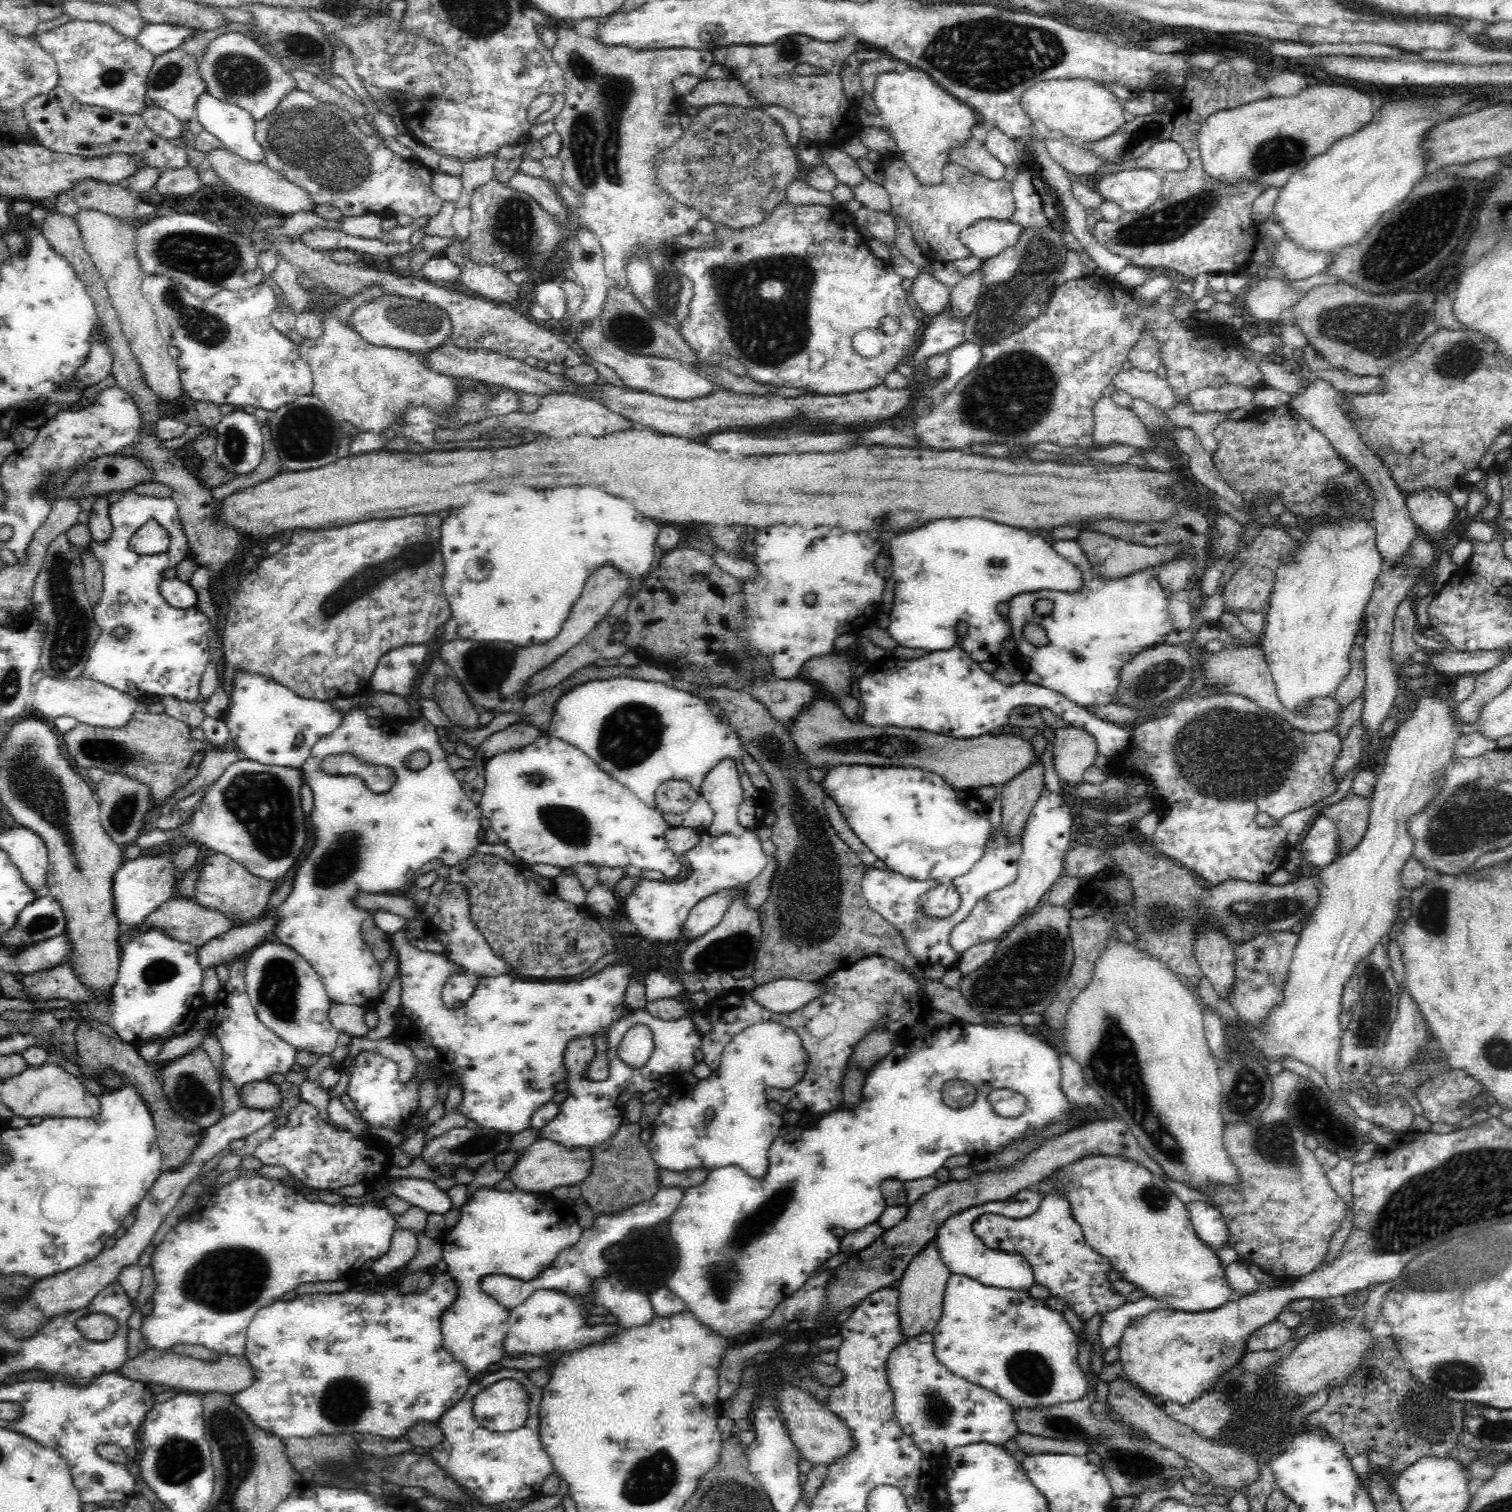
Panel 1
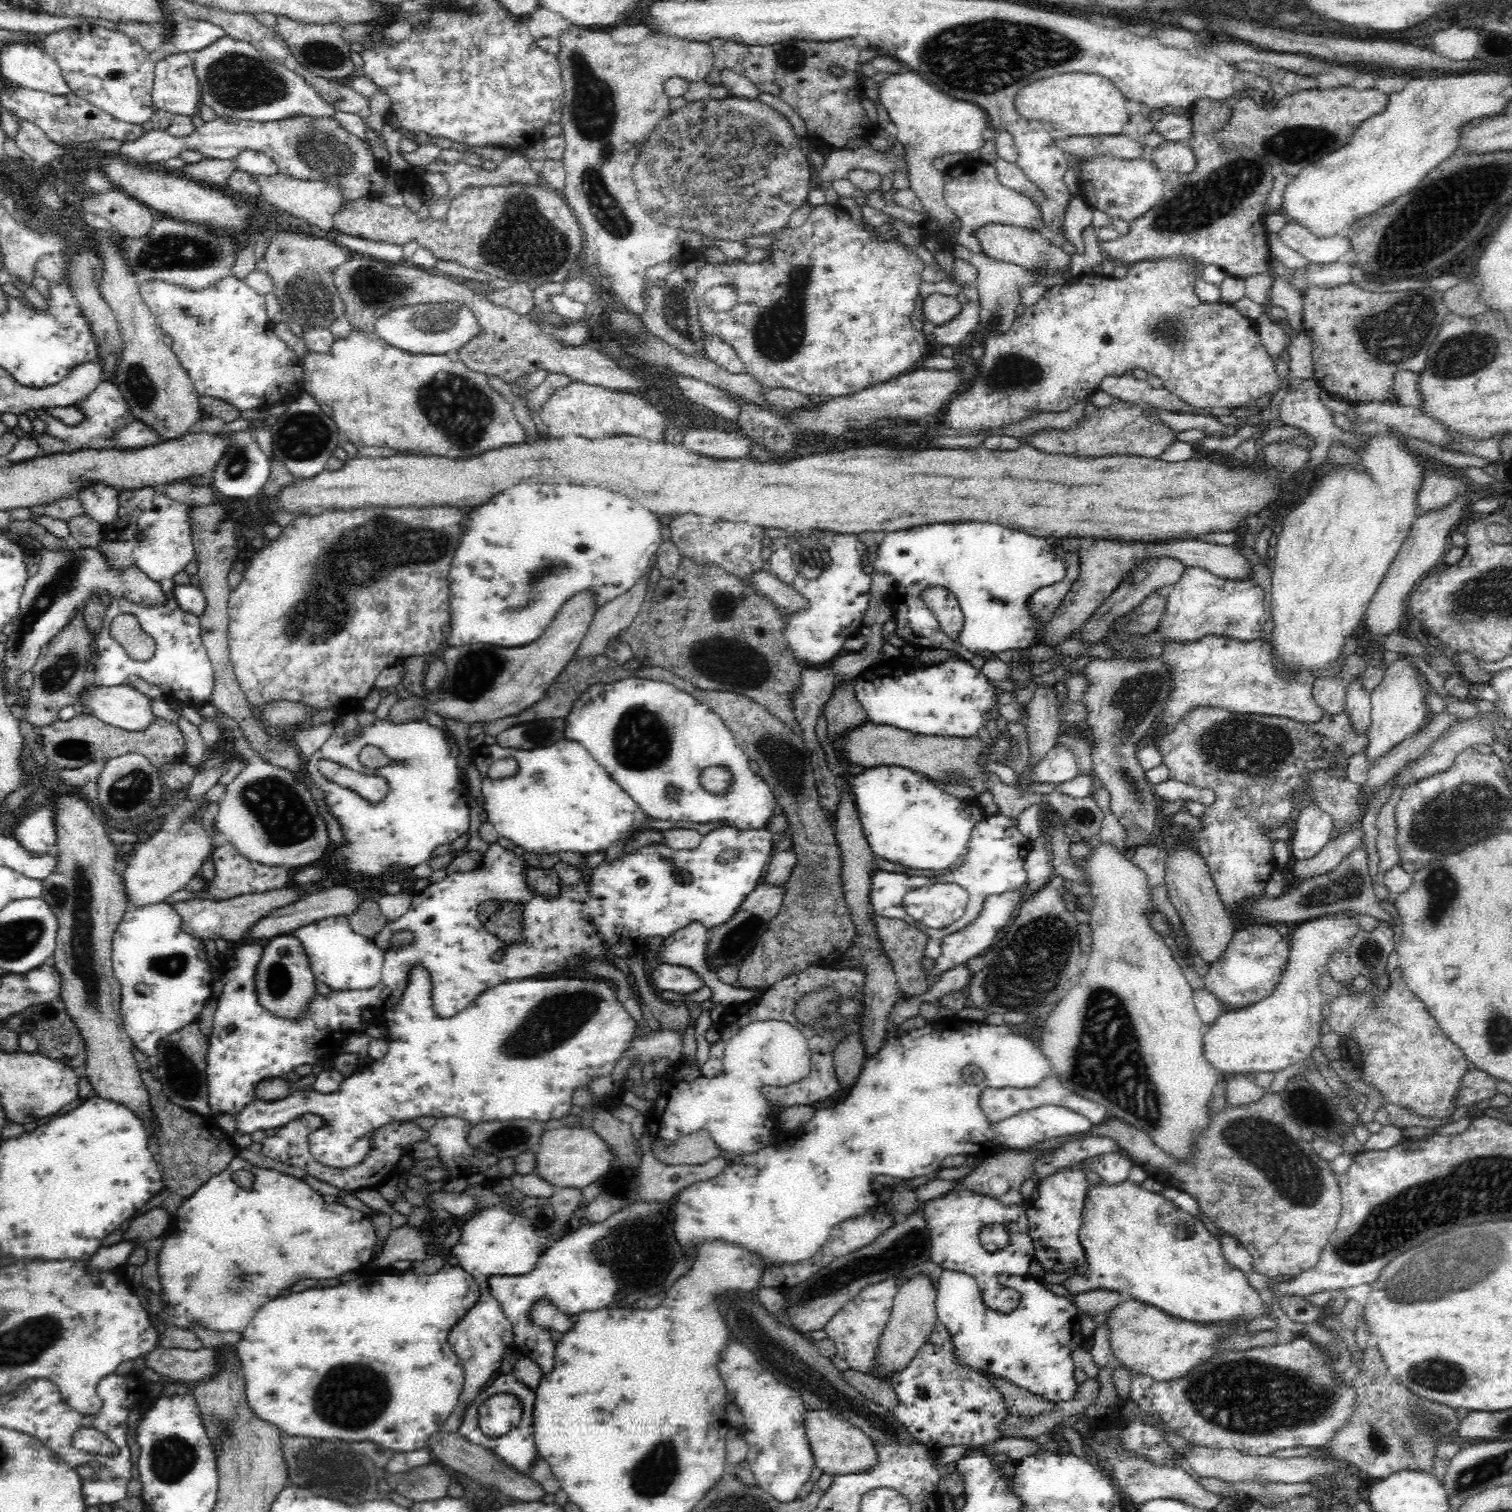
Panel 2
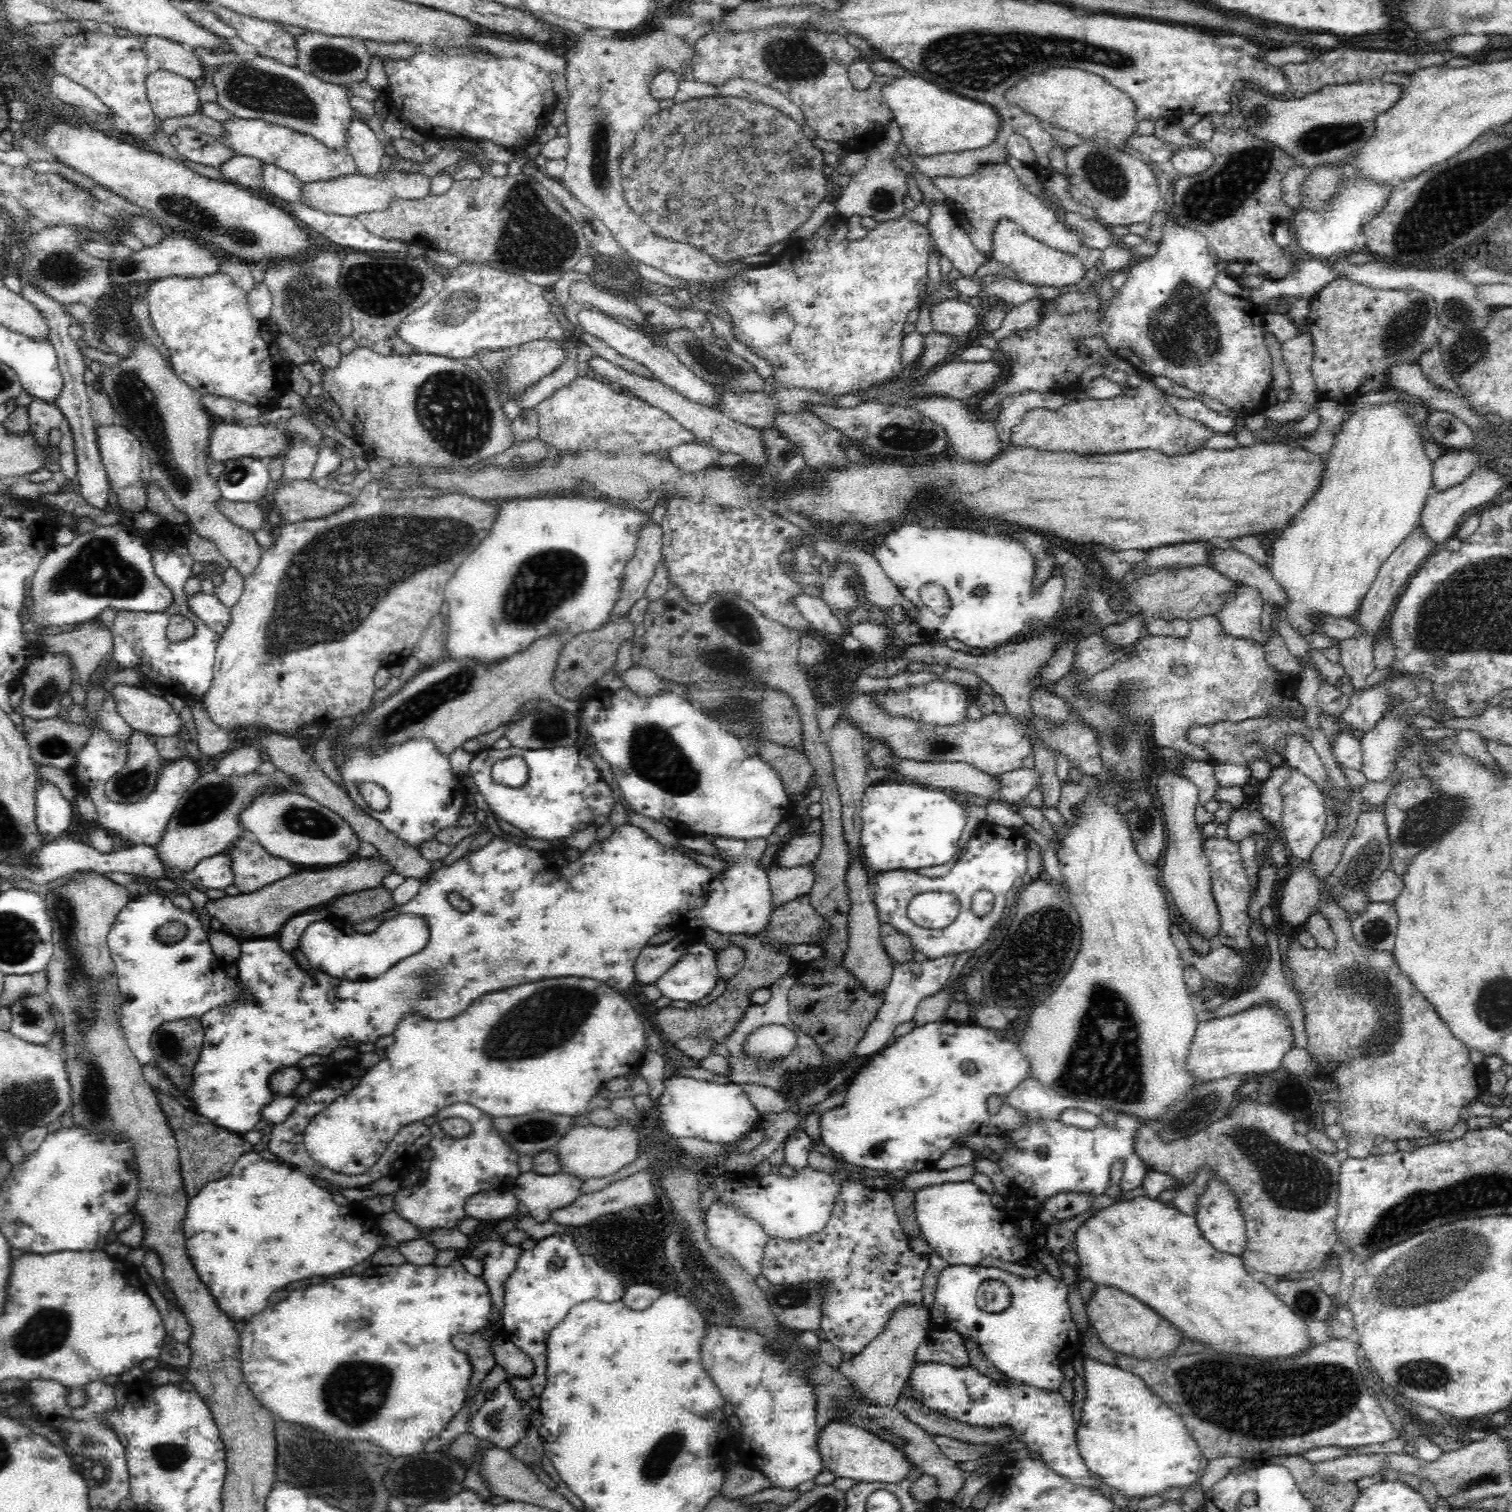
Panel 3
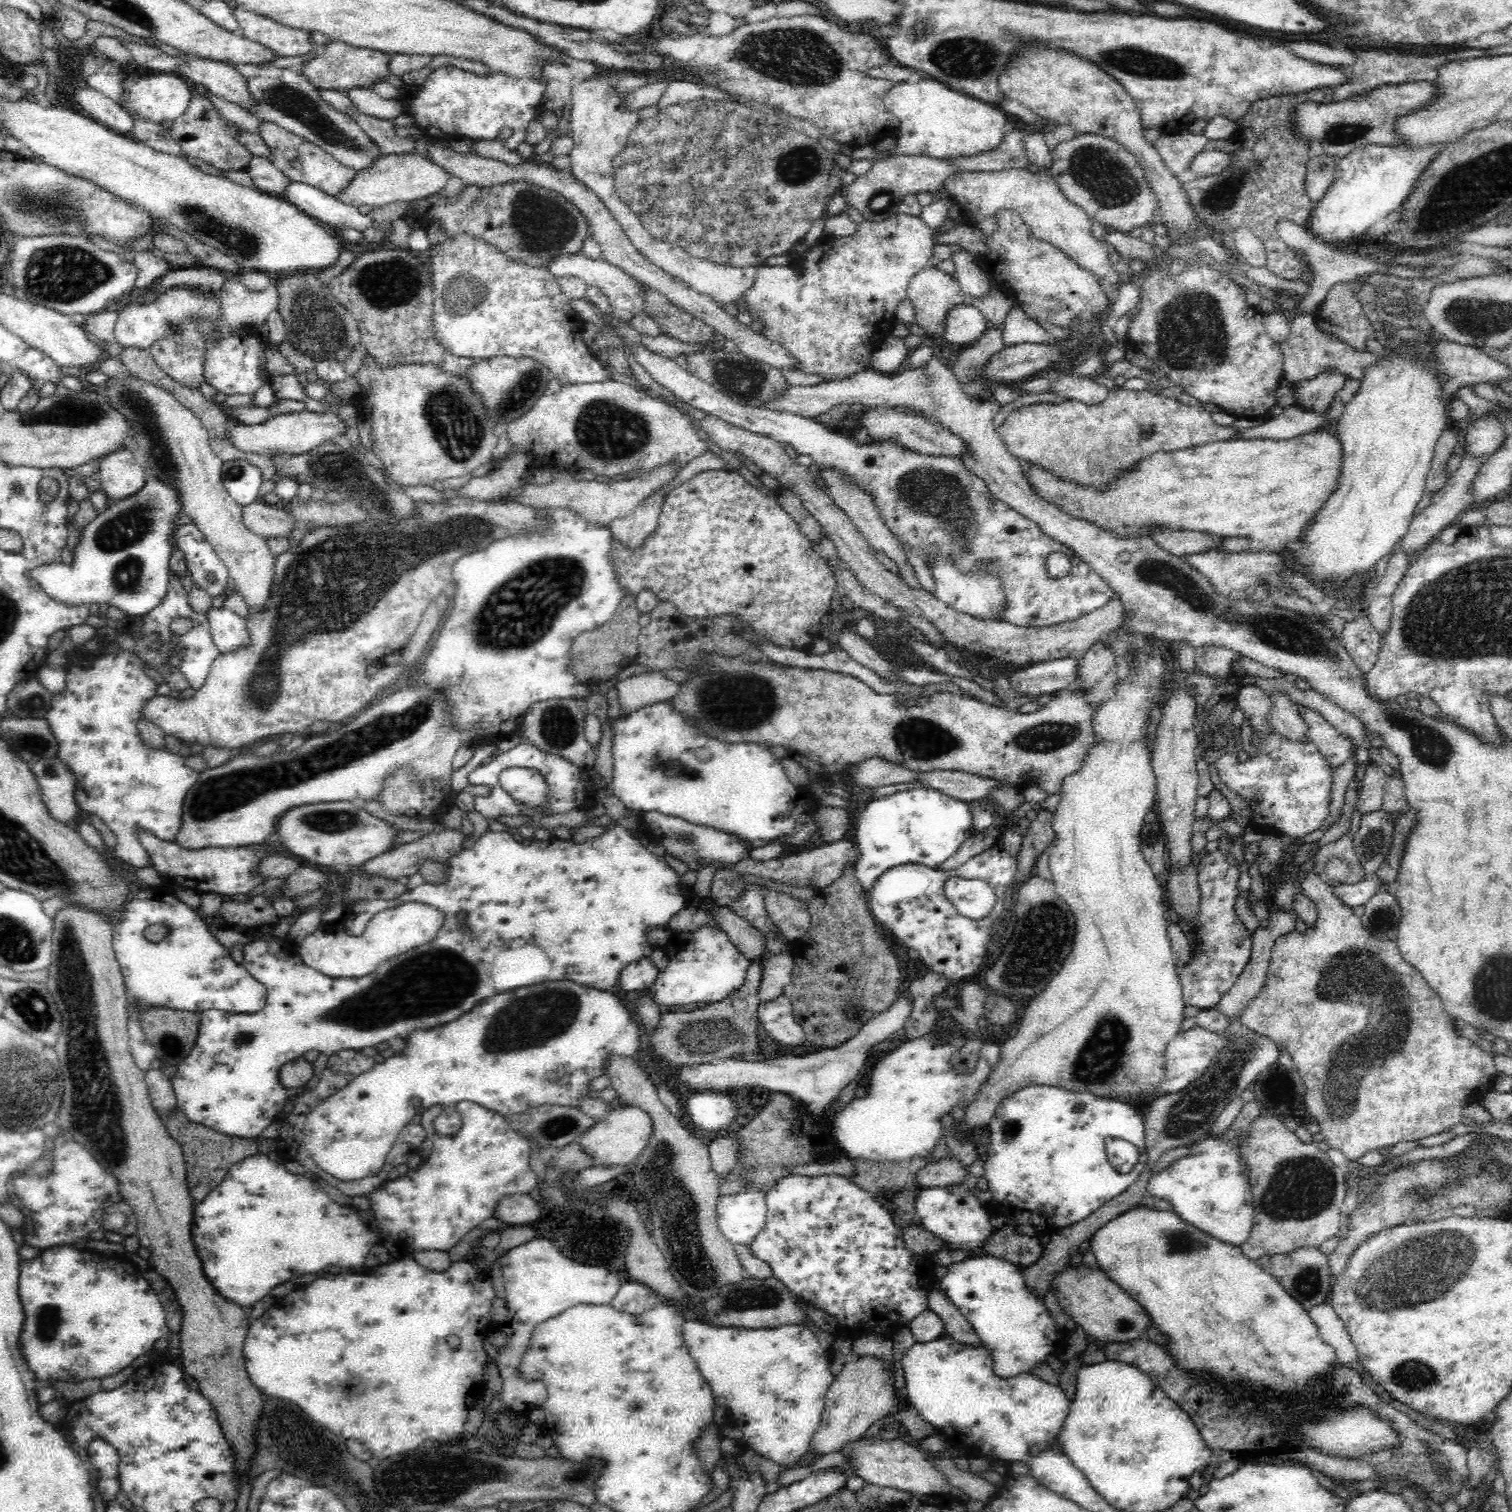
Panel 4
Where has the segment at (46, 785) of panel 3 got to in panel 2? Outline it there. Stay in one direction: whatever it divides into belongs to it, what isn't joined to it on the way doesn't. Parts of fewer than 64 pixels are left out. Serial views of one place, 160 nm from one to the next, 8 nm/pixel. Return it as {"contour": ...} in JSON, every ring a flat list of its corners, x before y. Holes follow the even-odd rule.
{"contour":[[40,806,33,815,20,820,11,837,21,848,34,855,55,854,57,845,53,812,46,806]]}

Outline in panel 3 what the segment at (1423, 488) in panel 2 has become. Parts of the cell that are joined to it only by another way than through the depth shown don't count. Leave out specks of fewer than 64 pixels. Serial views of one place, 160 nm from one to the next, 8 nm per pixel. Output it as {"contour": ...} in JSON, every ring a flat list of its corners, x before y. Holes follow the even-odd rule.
{"contour":[[1464,449,1442,455,1432,464,1432,491,1443,491,1464,482,1482,462,1476,450]]}

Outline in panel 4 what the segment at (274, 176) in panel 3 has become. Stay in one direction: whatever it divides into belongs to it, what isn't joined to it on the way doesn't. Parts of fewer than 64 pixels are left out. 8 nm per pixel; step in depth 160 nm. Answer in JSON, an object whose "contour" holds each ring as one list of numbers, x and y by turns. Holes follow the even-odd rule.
{"contour":[[288,180,288,186,284,188,281,196,284,197,284,200,292,202,296,208,304,211,309,217,321,221,322,224,329,224,329,226,349,226,360,232,367,230,368,226,372,224,372,219,368,215,361,214,356,207,346,205,340,199,326,194,323,190,300,181]]}

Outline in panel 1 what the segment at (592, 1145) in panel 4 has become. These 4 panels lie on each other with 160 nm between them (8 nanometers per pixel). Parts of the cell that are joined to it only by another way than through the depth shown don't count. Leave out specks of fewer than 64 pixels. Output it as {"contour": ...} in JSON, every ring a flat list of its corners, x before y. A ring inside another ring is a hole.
{"contour":[[538,1139,519,1154,504,1176,508,1176,515,1188,527,1193,550,1193,559,1186,572,1186,584,1180,590,1174,590,1166,590,1149,568,1149,552,1139]]}

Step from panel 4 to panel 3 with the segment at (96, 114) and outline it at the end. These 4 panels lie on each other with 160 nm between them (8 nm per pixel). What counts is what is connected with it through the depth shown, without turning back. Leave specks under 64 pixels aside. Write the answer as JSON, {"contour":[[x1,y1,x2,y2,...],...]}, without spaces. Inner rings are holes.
{"contour":[[53,72,52,75,48,75,48,80,45,82,45,87,49,89,50,94,65,104,72,104,87,110,87,112,95,112,95,114,109,114,113,116,110,109,92,94,92,91,86,89,86,87,70,80,66,75,60,72]]}

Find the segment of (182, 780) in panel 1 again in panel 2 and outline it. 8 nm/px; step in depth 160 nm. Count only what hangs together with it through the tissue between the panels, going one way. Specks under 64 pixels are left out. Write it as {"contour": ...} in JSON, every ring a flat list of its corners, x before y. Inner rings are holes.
{"contour":[[86,713,77,714,72,720,62,721,57,719,54,724,49,724,40,730,43,754,59,768,80,768,88,762,106,760,122,756,126,753,142,753,150,764,156,767,156,773,160,777,162,786,166,786,163,779,168,764,185,763,185,738,184,733,178,728,176,720,168,720,164,717,154,716,151,725,142,730,130,732,122,730,99,721]]}

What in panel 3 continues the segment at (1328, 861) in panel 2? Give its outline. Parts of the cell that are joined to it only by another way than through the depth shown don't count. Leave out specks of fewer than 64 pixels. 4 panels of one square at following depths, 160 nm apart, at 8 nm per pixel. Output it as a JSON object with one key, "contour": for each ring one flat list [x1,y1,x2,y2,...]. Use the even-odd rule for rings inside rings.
{"contour":[[1300,859,1297,862,1280,900,1279,912,1285,918,1286,929,1302,924,1316,910,1321,890,1320,879,1312,869,1312,862]]}

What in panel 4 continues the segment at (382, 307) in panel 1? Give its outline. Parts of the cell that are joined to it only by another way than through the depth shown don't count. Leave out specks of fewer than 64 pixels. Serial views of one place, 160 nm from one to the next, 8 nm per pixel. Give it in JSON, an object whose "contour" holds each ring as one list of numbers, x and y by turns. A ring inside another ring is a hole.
{"contour":[[466,233,444,238,443,242,432,242,421,259,432,275,433,331,436,331,437,343,444,346,446,353,482,360,493,357,527,357,544,363,563,386,607,380,605,376,608,376,610,370,605,369,584,344,582,334,586,322,572,312,568,303,570,299,562,292,558,279,549,269,512,261,512,258,488,245,488,242]]}

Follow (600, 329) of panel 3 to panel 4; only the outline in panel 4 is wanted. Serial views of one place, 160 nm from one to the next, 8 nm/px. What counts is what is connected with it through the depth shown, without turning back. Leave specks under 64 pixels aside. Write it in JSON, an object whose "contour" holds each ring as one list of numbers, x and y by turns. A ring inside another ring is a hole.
{"contour":[[591,285,586,292,586,298,594,304,600,314,607,321,607,325,613,328,617,338,621,338,621,346,624,350,630,350,631,356,644,368,644,370,654,378,663,388,667,388,674,393,678,399,688,403,698,410,704,410,707,414,712,414,733,424,749,430,753,433,765,434,781,444,790,444,792,448,800,454,807,454,811,458,812,465,840,471,845,478,852,478,871,498,874,498,873,504,878,508,881,520,890,528,893,536,898,536,898,541,908,542,914,546,914,552,924,560,929,556,939,554,941,558,948,556,955,562,957,568,964,573,976,574,980,568,989,568,999,574,1001,581,1001,590,1003,590,1006,610,1001,614,1001,620,1021,627,1048,627,1066,622,1066,620,1076,620,1080,616,1092,613,1101,607,1104,607,1111,601,1115,592,1110,585,1086,562,1076,554,1075,550,1065,544,1057,542,1044,534,1036,523,1028,520,1024,515,1014,510,1011,506,1004,504,1000,499,992,497,986,483,977,478,972,471,963,466,961,460,952,460,952,458,936,455,927,455,916,453,910,449,904,449,904,446,896,445,896,442,886,442,884,444,854,444,852,440,832,434,830,429,820,425,820,423,810,420,810,418,800,417,797,414,790,414,784,411,766,410,762,407,752,407,749,405,740,405,720,392,717,392,696,376,684,370,675,360,667,358,661,354,650,351,646,346,639,343,626,341,618,328,613,324,611,306,608,296,604,294,598,286],[1053,552,1064,552,1070,557,1072,567,1069,574,1060,580,1050,579,1046,575,1046,559]]}

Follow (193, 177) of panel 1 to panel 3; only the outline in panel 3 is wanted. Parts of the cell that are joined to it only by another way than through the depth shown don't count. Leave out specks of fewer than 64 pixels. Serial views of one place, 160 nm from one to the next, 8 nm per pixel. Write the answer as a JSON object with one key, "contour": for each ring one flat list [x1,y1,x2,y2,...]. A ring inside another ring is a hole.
{"contour":[[234,154,230,160,222,162,218,168,224,180,232,182,233,185,242,185,245,188,253,188,261,191,262,174,261,160]]}

